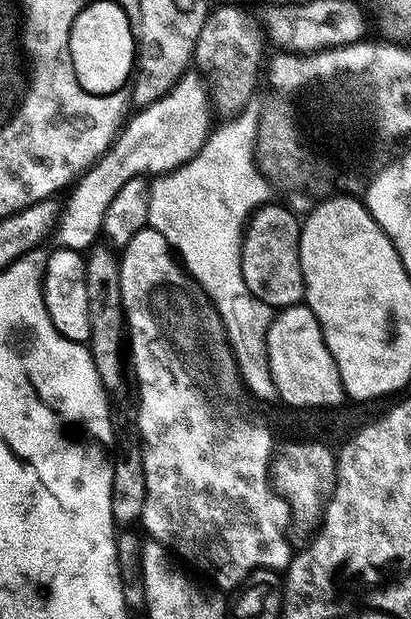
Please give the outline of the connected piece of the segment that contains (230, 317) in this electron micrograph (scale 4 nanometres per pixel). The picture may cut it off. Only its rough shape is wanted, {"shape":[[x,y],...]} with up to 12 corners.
{"shape":[[244,109],[150,184],[148,223],[224,323],[244,386],[277,399],[274,310],[242,278],[269,203]]}

